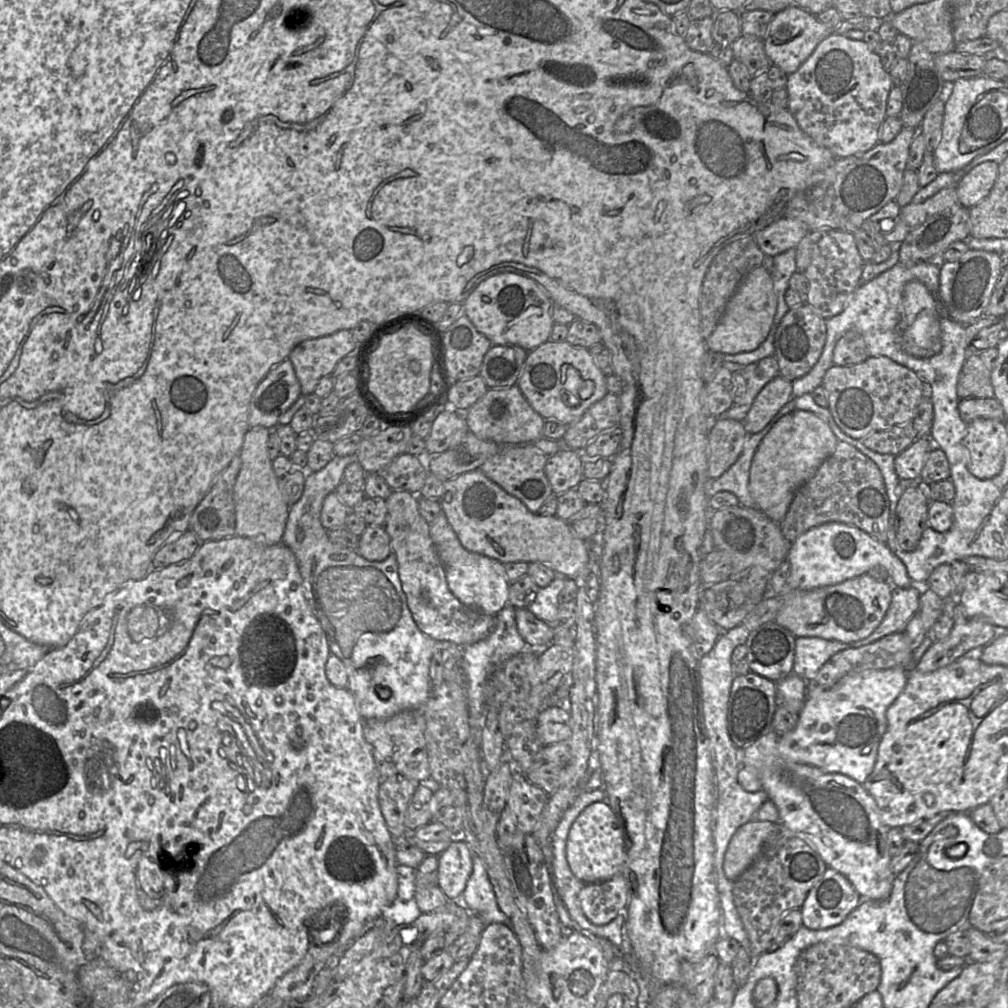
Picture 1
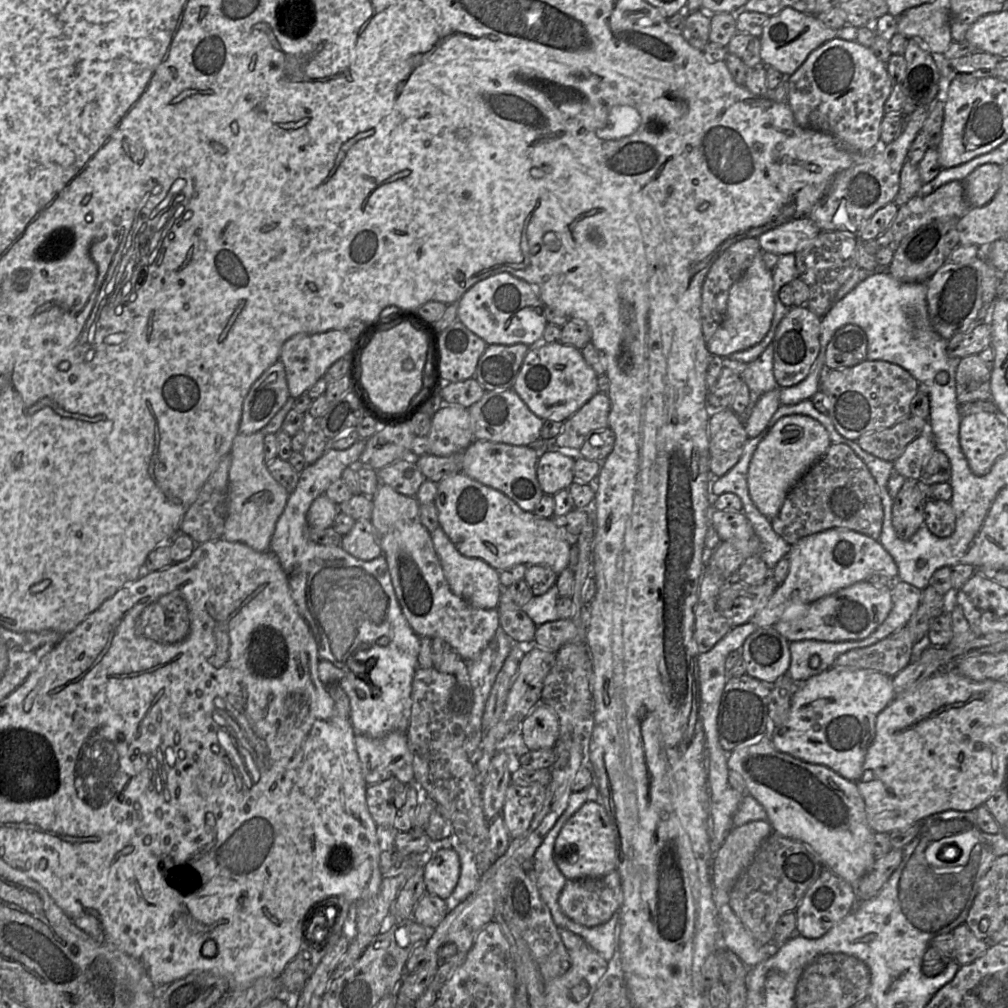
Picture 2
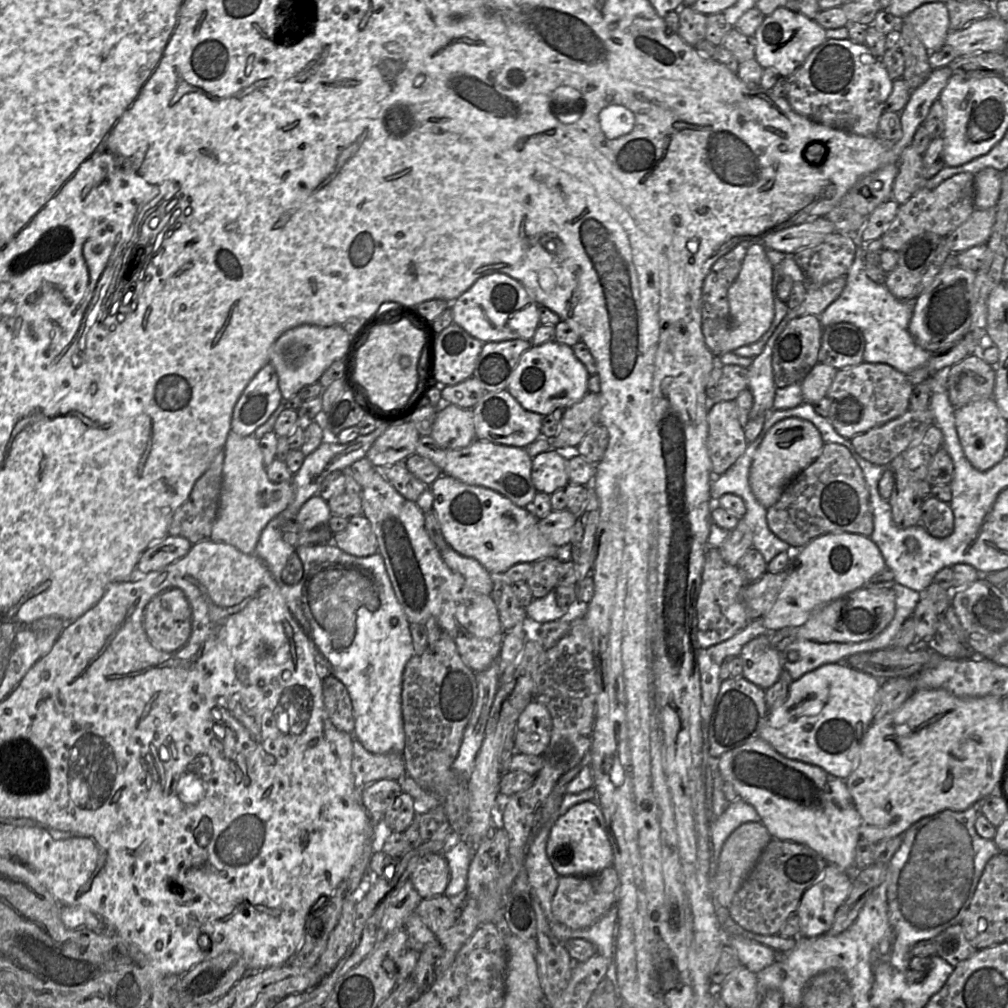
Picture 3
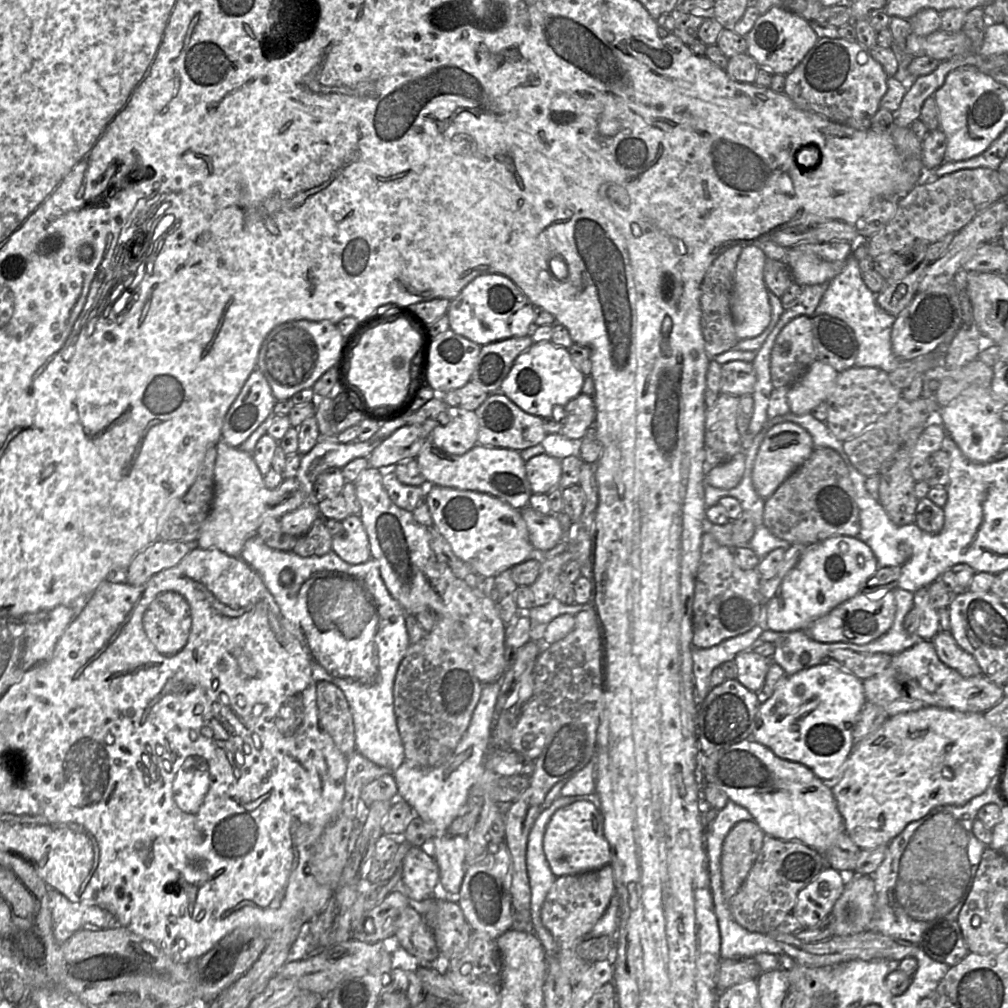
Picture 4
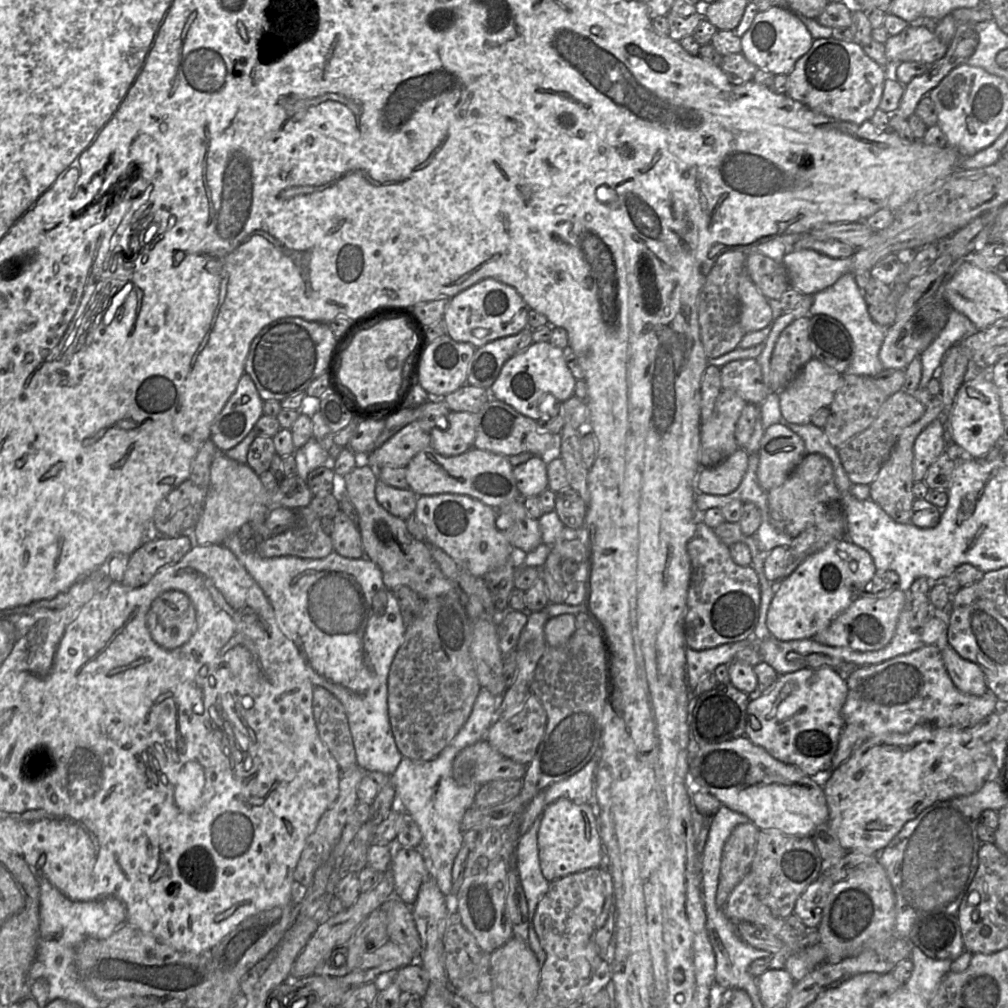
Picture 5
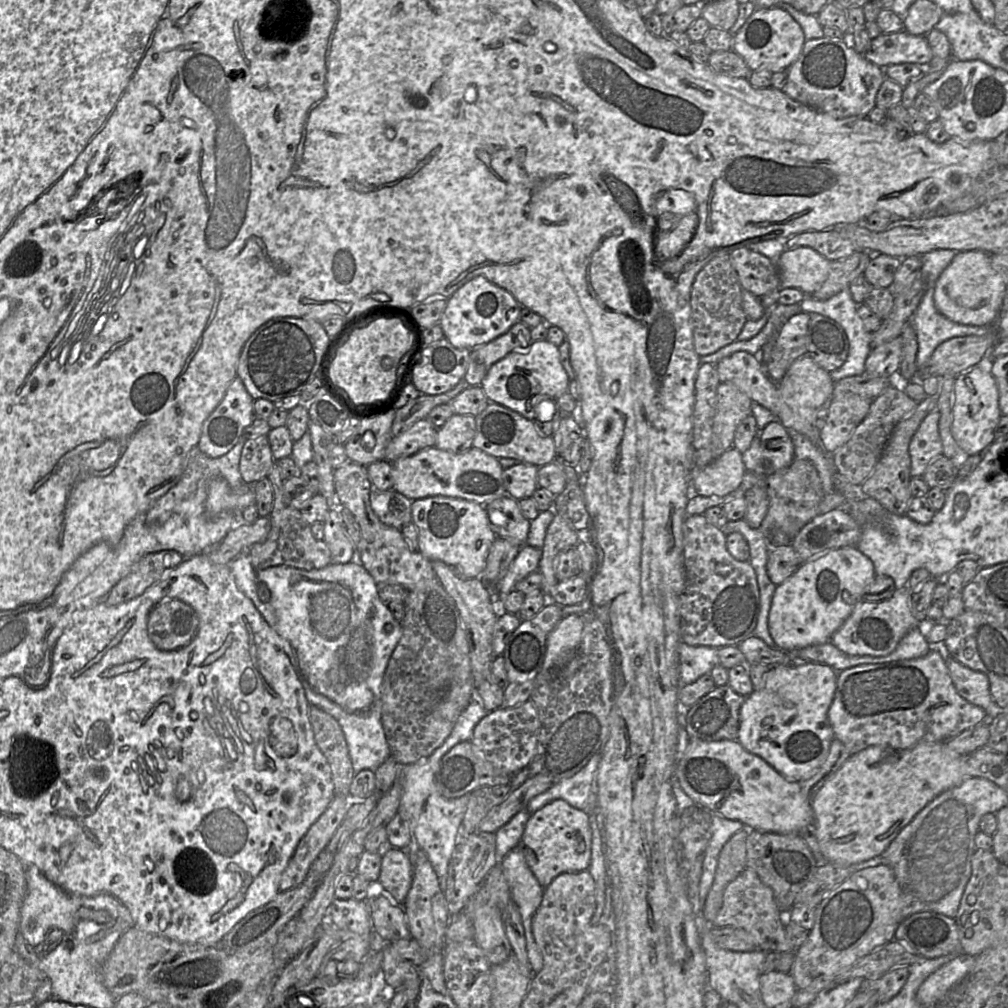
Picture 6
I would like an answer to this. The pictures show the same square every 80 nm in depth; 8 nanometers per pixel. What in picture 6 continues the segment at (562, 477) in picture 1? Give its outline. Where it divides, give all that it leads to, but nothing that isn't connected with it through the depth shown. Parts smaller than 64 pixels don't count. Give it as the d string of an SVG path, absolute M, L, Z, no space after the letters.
M518 463L504 469L503 483L507 494L516 500L532 497L538 488L539 467L529 463Z

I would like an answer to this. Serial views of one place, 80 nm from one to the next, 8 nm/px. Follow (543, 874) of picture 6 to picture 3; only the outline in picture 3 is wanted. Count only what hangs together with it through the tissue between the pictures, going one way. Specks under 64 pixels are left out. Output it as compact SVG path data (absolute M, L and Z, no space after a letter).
M585 801L561 815L550 830L546 853L560 877L594 874L611 866L612 848L606 832L605 819L598 803Z

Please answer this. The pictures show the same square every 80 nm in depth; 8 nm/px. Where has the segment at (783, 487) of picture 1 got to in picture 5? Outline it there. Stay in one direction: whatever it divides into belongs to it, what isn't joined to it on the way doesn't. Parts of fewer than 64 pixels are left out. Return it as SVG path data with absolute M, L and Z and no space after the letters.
M782 423L765 430L758 453L757 480L766 492L783 484L806 456L803 440Z

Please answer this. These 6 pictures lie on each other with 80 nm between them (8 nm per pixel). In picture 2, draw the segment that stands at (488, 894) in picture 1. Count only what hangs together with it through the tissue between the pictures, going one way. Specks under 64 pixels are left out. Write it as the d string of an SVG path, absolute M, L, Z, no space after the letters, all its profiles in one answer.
M454 844L453 848L456 849L459 855L460 875L451 896L446 900L459 903L477 888L481 872L478 869L475 854L472 851L461 844Z

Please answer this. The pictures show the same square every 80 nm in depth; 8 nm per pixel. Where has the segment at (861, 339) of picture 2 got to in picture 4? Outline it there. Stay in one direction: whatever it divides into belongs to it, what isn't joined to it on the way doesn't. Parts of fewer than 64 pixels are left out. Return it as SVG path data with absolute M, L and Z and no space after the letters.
M823 314L811 316L816 360L834 368L838 373L855 366L858 342L853 330L842 320Z

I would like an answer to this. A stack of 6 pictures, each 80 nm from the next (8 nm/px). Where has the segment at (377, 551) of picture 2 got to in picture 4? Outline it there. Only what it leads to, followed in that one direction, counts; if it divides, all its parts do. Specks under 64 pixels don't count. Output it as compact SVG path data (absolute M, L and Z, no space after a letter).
M349 515L341 522L341 531L332 537L331 550L348 563L358 564L369 560L369 539L360 516Z

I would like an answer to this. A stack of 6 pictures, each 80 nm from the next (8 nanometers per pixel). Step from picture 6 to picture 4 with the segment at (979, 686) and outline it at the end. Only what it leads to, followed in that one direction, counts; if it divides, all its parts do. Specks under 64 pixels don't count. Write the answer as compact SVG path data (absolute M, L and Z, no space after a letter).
M939 631L932 643L940 661L961 676L973 677L981 674L976 660L957 644L950 632Z

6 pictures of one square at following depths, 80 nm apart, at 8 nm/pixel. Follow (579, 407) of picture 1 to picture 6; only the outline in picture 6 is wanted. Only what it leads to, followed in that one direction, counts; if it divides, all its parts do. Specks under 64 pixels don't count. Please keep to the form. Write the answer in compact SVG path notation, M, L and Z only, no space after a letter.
M547 340L532 342L523 350L514 350L495 363L481 383L490 402L500 404L526 419L533 421L538 415L540 399L551 397L555 400L568 392L570 379L565 371L559 349Z

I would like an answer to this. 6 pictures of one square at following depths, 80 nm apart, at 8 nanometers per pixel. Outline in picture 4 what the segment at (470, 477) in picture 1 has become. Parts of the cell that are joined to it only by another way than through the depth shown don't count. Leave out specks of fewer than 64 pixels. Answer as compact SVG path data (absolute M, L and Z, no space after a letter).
M428 485L424 497L433 526L445 538L453 553L484 579L535 556L521 510L490 494Z

